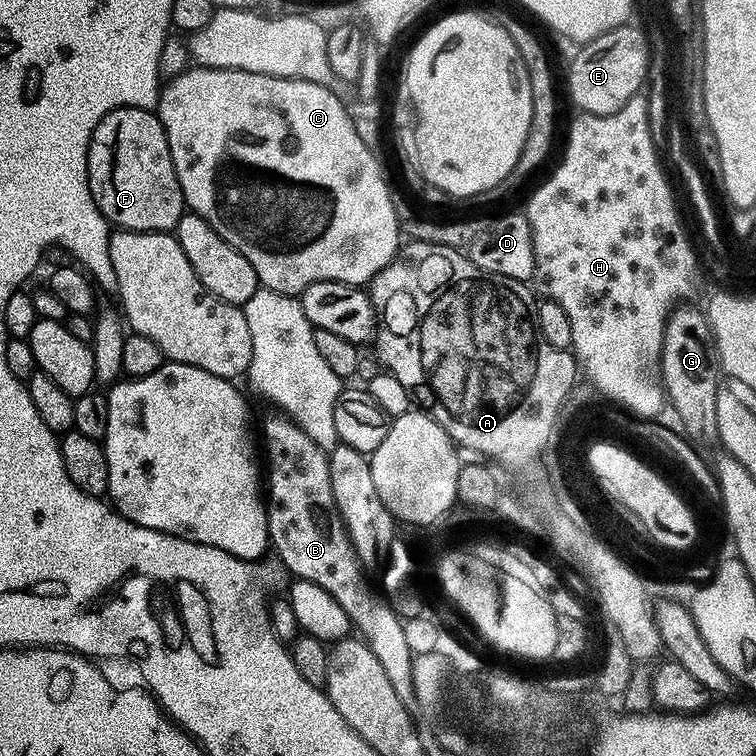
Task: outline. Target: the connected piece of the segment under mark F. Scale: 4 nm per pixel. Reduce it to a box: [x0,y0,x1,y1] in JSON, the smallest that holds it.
[88,108,186,232]

